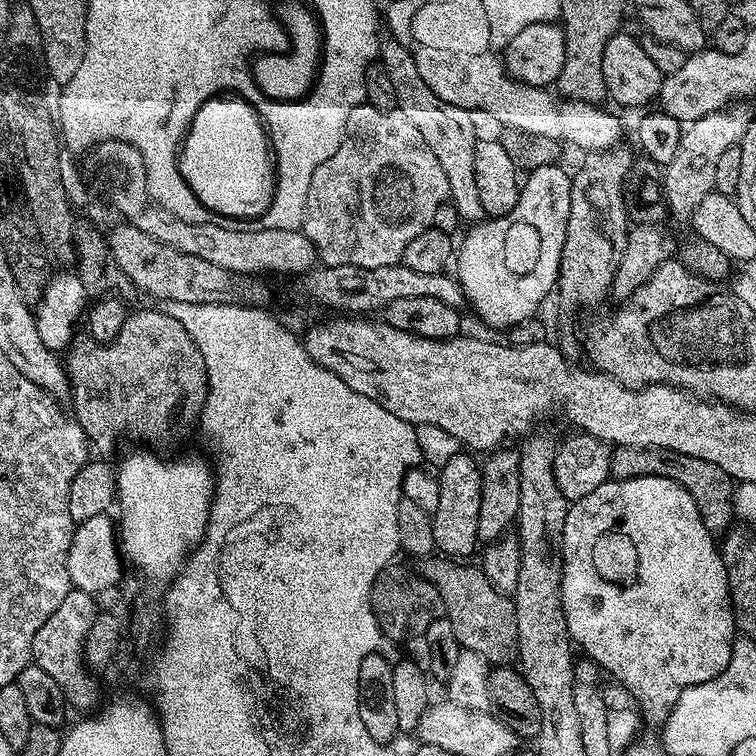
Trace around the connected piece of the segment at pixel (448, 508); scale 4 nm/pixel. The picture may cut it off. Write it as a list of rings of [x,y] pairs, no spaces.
[[[464,450],[457,452],[439,469],[438,479],[438,510],[432,519],[436,548],[448,558],[471,557],[468,555],[478,547],[478,510],[482,507],[482,474],[477,457]]]

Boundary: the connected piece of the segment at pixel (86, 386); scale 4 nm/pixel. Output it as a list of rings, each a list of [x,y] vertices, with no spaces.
[[[159,307],[156,308],[140,308],[129,311],[126,322],[122,322],[122,330],[118,330],[118,338],[114,338],[114,342],[109,344],[98,344],[95,342],[87,342],[88,344],[79,344],[79,342],[71,345],[70,351],[66,356],[66,371],[70,381],[70,401],[76,407],[74,418],[82,426],[85,436],[88,437],[91,447],[96,448],[97,453],[108,454],[104,452],[112,452],[116,448],[116,439],[119,436],[141,436],[144,440],[149,440],[152,444],[176,444],[184,435],[200,419],[200,413],[204,410],[204,404],[208,400],[208,375],[206,374],[206,362],[202,358],[202,354],[198,350],[198,346],[194,346],[194,338],[190,338],[190,334],[186,334],[186,329],[182,327],[182,322],[178,322],[175,318],[170,318],[170,314],[166,314]]]

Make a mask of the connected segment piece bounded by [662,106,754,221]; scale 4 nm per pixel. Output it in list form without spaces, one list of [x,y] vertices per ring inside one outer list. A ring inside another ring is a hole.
[[[729,106],[721,108],[718,112],[711,112],[702,118],[691,121],[681,131],[678,151],[670,162],[663,165],[662,187],[668,202],[669,213],[673,217],[687,221],[694,210],[698,208],[698,202],[706,198],[714,190],[714,173],[722,150],[730,150],[737,147],[744,139],[748,125],[753,123],[751,116],[744,108]]]

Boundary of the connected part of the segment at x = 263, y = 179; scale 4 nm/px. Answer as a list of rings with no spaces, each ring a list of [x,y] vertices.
[[[220,94],[204,103],[184,136],[178,159],[182,178],[194,195],[204,203],[209,213],[259,218],[276,197],[276,165],[268,129],[261,113],[257,109],[255,112],[244,100],[247,99]]]

